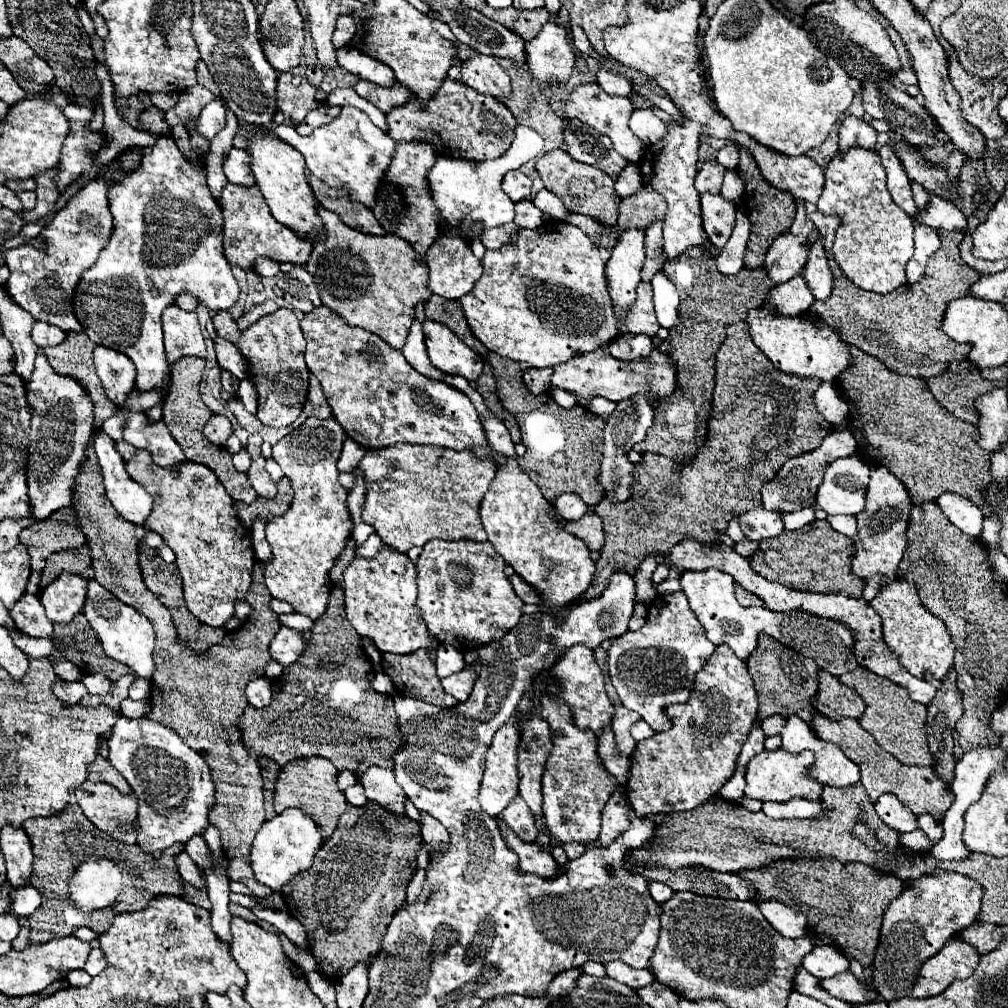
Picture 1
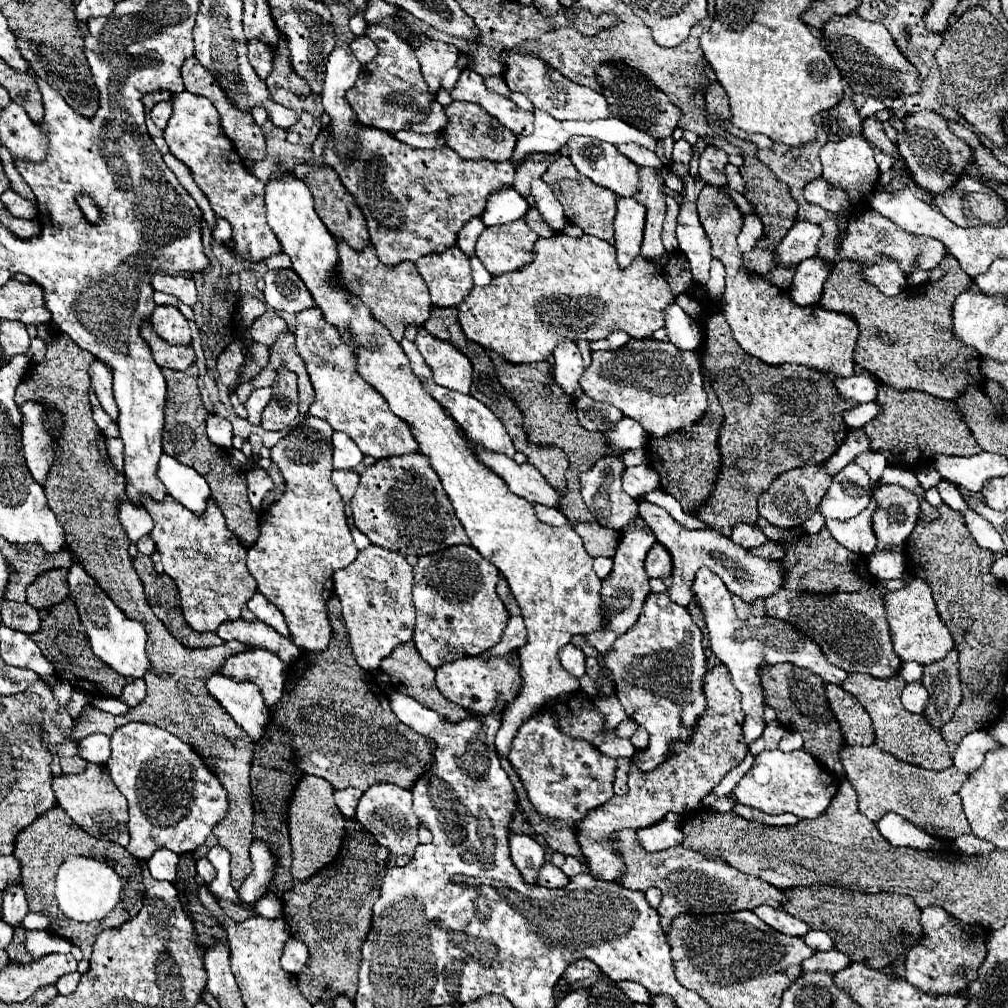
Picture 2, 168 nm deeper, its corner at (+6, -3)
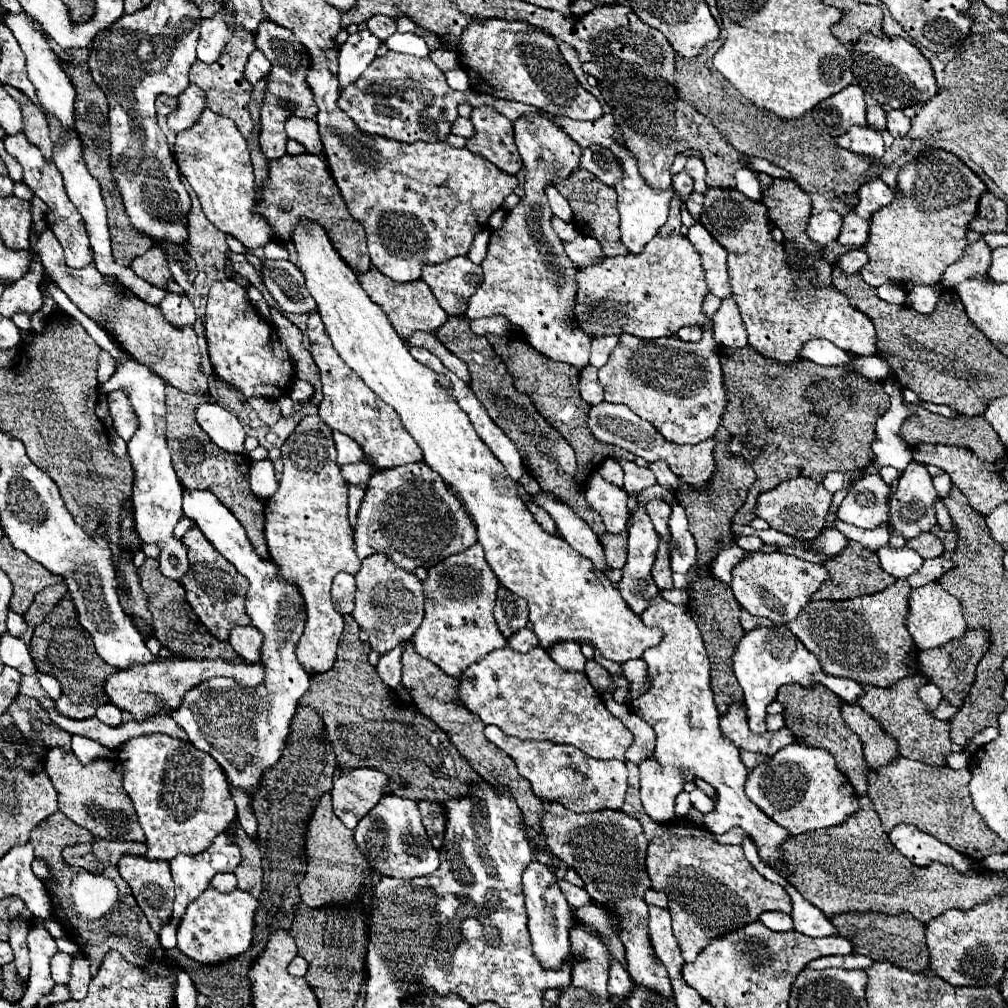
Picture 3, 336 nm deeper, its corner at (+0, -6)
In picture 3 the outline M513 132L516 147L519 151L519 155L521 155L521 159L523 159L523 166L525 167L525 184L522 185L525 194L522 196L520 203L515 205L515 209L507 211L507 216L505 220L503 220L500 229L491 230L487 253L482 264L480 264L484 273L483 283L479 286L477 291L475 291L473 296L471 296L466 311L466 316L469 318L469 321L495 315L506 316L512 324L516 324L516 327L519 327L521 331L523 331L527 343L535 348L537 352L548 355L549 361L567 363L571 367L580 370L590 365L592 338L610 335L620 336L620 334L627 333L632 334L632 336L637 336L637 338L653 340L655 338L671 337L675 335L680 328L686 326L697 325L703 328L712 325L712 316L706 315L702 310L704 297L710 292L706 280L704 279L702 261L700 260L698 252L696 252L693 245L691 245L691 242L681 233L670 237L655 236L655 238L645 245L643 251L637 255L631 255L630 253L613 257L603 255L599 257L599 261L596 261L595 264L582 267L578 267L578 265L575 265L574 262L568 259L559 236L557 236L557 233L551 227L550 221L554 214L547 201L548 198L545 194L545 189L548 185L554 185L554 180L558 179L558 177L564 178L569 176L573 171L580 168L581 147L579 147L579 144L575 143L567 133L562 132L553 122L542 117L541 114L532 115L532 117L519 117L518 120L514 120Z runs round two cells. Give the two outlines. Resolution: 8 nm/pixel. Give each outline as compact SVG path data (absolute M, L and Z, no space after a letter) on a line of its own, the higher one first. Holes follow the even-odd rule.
M541 114L514 120L513 132L516 147L525 167L525 184L522 185L525 194L520 203L515 205L515 209L507 211L500 229L491 230L487 253L480 264L484 273L483 283L471 296L466 316L469 321L495 315L506 316L512 324L516 324L516 327L523 331L527 343L537 352L548 355L549 361L567 363L581 370L590 365L592 339L584 332L580 332L574 322L572 304L575 302L575 273L578 265L568 259L559 236L551 227L550 221L554 214L545 194L546 187L554 185L554 180L558 177L569 176L580 168L581 147Z
M681 233L670 237L655 236L637 255L603 255L593 265L576 268L575 282L575 302L572 304L574 322L576 328L591 339L627 333L637 338L653 340L671 337L686 326L697 325L703 328L712 325L712 316L706 315L702 310L704 297L710 292L704 279L702 261L691 242Z

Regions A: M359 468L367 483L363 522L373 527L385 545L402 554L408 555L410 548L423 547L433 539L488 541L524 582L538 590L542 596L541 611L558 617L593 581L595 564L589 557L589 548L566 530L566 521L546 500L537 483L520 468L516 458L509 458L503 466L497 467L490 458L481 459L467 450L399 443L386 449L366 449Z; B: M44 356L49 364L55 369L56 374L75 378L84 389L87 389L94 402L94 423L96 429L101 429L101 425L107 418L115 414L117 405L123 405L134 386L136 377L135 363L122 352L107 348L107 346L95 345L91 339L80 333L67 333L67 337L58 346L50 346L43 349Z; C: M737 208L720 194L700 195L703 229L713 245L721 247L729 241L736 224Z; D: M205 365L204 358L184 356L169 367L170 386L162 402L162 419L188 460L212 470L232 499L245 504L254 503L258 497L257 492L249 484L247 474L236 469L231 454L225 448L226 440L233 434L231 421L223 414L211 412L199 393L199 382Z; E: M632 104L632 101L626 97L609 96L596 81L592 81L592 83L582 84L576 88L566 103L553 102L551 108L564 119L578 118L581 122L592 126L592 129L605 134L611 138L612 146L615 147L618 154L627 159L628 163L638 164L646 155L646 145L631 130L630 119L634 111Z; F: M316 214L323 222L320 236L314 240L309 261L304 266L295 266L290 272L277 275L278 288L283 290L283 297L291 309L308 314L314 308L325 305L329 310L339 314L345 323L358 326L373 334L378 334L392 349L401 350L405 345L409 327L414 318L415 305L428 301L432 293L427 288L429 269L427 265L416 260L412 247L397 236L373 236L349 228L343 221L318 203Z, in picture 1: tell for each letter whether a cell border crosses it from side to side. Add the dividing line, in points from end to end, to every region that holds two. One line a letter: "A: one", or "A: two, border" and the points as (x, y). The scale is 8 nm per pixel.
A: two, border (497, 467), (490, 486), (482, 496), (478, 510), (482, 528), (487, 534), (487, 540)
B: two, border (96, 345), (93, 349), (95, 373), (106, 396), (116, 405)
C: one
D: two, border (213, 412), (203, 424), (202, 433), (213, 443), (224, 445)
E: one
F: two, border (304, 266), (304, 269), (317, 286), (318, 296), (322, 304)

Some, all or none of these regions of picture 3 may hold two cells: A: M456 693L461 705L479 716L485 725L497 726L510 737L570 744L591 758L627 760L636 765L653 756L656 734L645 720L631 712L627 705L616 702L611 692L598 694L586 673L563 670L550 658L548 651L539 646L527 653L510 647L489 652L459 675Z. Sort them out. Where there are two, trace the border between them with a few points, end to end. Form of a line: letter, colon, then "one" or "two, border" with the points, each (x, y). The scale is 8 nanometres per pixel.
A: two, border (600, 695), (606, 708), (630, 731), (633, 737), (624, 754), (626, 759)

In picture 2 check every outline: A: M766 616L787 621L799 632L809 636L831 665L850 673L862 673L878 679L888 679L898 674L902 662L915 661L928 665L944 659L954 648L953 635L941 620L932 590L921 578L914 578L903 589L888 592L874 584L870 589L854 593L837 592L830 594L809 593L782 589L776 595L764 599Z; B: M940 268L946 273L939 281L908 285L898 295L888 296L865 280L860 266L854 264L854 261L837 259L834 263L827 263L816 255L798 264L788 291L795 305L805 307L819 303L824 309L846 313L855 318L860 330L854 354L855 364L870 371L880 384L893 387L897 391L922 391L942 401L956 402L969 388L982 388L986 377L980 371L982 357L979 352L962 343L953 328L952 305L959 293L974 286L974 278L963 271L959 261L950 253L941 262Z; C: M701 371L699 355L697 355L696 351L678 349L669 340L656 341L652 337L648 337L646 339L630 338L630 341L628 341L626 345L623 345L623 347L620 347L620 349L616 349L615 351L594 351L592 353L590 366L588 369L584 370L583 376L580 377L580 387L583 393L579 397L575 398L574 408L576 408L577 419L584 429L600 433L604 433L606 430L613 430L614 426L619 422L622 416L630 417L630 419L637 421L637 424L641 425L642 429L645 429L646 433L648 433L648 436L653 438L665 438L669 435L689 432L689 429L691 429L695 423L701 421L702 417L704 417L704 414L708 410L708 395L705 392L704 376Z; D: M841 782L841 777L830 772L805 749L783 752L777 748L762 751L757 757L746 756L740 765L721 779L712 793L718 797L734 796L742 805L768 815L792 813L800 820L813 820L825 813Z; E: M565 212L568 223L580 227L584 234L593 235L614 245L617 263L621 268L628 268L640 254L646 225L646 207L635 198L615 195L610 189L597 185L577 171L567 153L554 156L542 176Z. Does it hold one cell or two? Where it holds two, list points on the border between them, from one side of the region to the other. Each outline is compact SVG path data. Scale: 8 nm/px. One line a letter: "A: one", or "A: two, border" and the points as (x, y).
A: two, border (887, 591), (883, 599), (889, 635), (892, 646), (901, 662)
B: two, border (834, 263), (822, 284), (821, 296), (818, 302)
C: two, border (583, 392), (596, 400), (614, 404), (623, 415)
D: two, border (754, 757), (749, 768), (732, 789), (732, 795)
E: two, border (618, 196), (615, 201), (613, 217), (614, 244)

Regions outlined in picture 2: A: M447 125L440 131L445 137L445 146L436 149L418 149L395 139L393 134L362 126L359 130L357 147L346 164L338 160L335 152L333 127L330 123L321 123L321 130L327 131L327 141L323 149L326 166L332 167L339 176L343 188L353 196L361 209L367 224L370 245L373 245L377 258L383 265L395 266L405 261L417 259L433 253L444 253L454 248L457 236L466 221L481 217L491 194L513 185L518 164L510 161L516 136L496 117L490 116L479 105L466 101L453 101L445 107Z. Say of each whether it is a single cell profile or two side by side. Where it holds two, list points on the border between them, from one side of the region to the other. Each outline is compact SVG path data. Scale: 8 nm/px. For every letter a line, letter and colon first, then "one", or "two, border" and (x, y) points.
A: two, border (445, 144), (465, 158), (486, 158), (493, 161), (509, 160)

